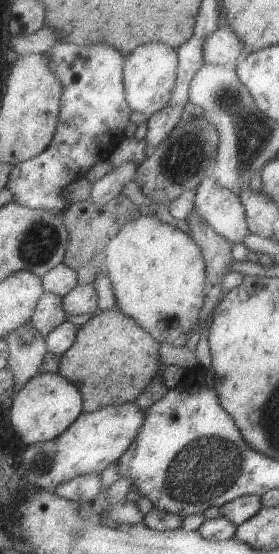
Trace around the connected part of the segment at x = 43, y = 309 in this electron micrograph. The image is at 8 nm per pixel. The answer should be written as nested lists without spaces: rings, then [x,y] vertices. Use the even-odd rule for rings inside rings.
[[[45,291],[45,296],[35,312],[34,325],[39,332],[45,334],[45,338],[48,338],[53,330],[57,330],[69,320],[69,316],[65,308],[65,297]]]

